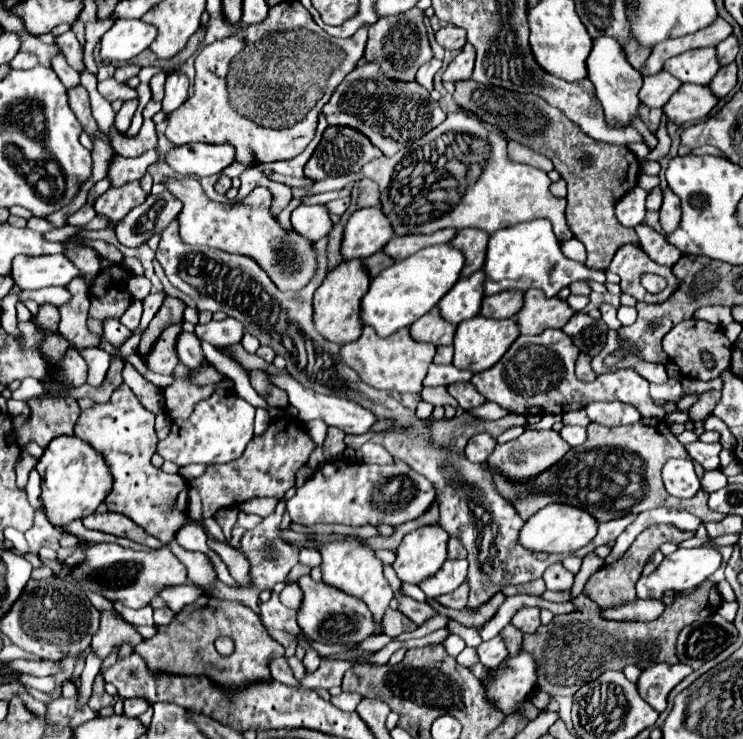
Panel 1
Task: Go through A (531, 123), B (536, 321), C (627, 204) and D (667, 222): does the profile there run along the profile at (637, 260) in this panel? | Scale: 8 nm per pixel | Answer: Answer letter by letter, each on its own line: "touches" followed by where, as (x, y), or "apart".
A: touches (619, 248)
B: apart
C: apart
D: apart

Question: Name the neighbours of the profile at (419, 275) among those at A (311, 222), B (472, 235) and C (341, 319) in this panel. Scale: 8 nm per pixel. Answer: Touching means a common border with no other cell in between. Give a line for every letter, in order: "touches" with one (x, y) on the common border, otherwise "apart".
A: apart
B: touches (463, 255)
C: touches (360, 303)

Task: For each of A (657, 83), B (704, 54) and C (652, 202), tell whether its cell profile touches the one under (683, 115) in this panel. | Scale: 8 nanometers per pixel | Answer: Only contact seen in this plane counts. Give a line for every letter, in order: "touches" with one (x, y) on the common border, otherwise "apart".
A: touches (672, 95)
B: touches (696, 83)
C: apart

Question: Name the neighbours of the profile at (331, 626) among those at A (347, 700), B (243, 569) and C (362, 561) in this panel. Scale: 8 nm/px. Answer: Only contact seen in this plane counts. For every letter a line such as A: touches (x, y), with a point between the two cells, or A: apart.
A: apart
B: apart
C: touches (355, 597)

